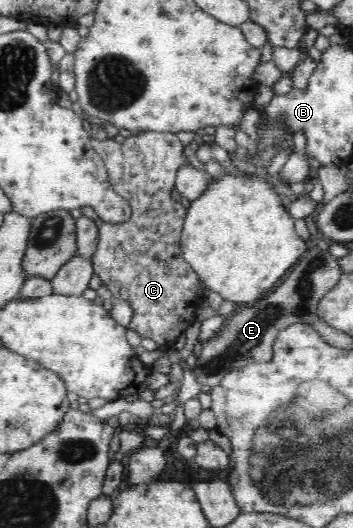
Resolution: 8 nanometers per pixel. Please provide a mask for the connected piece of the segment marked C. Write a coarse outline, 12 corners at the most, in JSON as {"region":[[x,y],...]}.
{"region":[[177,134],[92,139],[119,223],[92,207],[93,274],[167,347],[206,283],[184,260]]}

